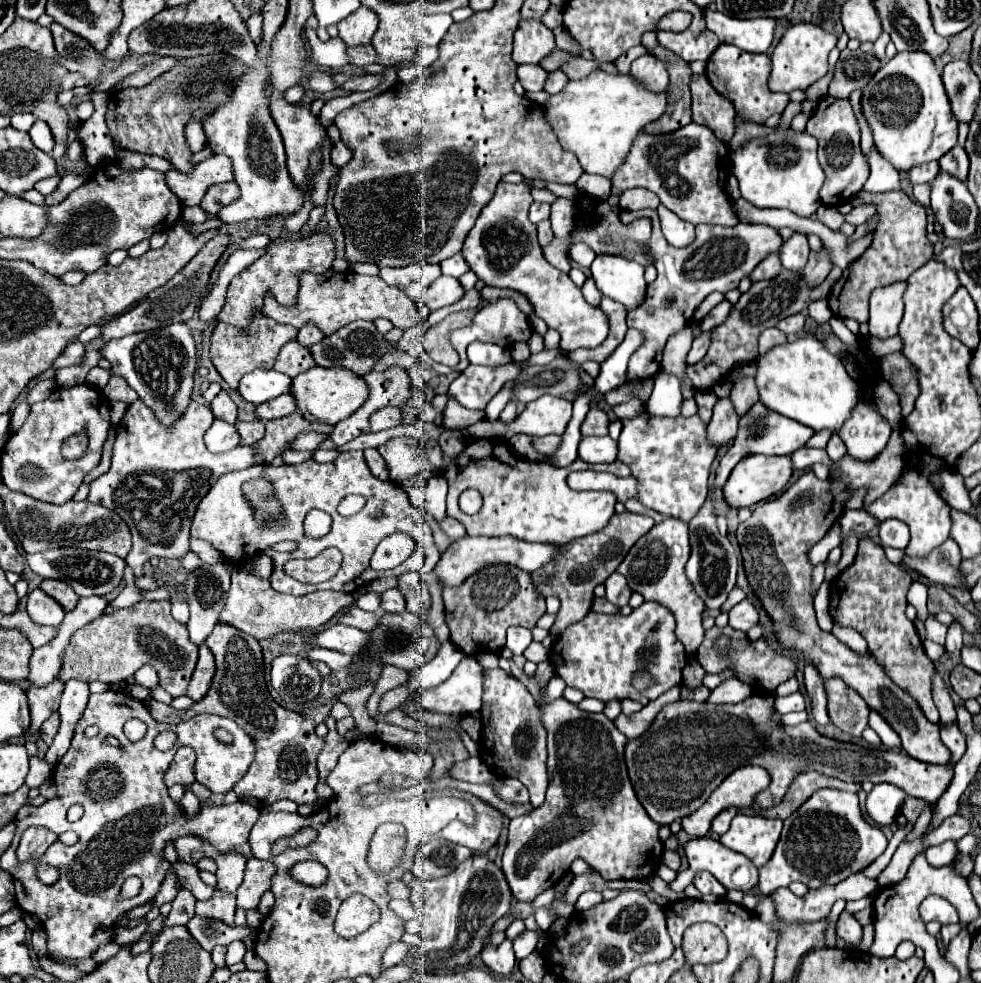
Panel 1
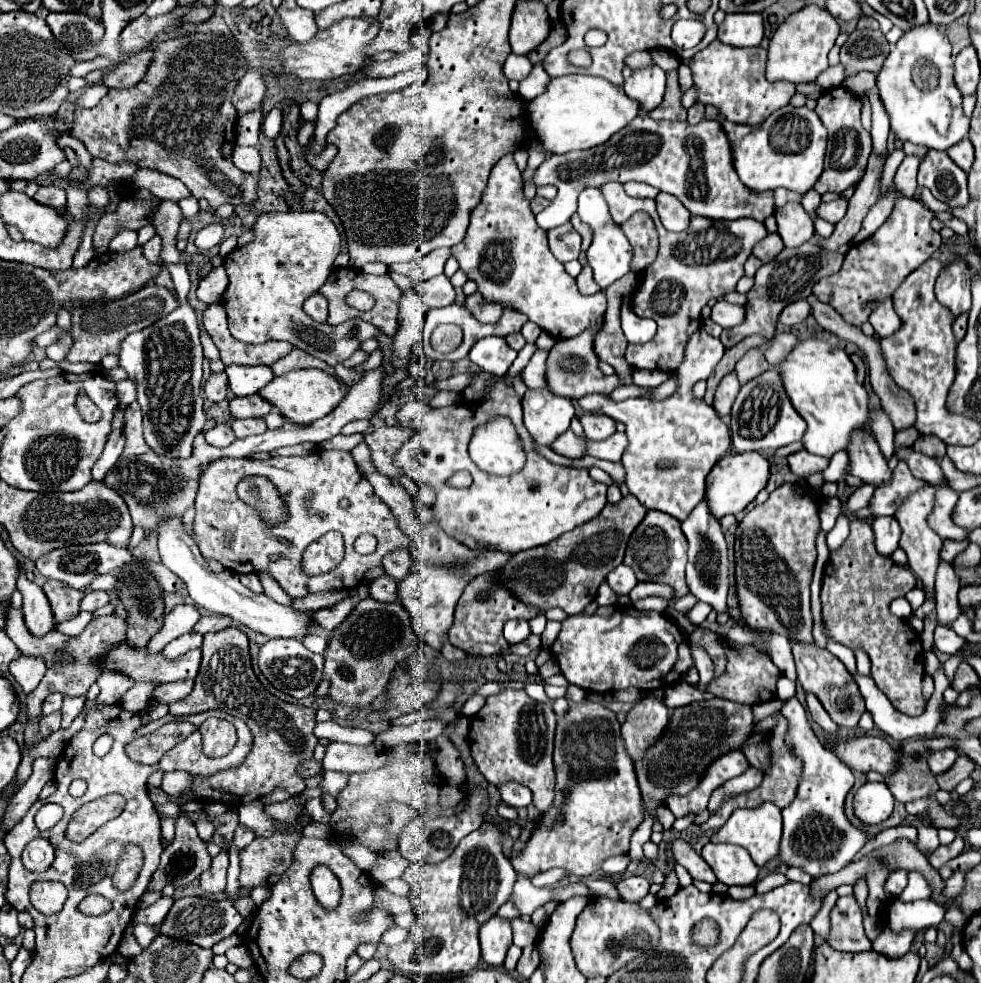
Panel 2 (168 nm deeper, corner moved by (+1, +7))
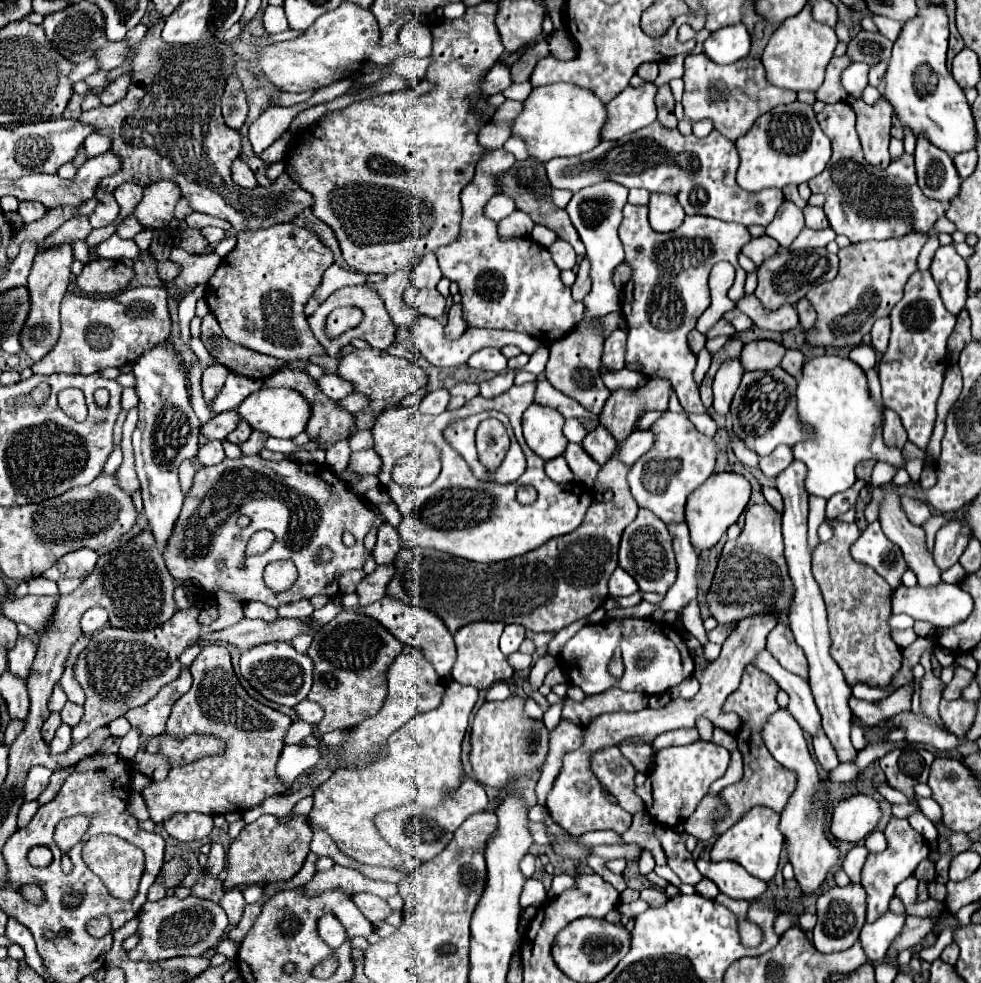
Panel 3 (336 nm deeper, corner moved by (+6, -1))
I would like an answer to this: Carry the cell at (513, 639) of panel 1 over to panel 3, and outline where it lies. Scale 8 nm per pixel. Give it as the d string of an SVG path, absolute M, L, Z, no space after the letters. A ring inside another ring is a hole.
M506 625L504 627L504 633L500 637L500 649L504 655L510 655L514 651L518 651L520 643L524 641L524 627L520 625Z

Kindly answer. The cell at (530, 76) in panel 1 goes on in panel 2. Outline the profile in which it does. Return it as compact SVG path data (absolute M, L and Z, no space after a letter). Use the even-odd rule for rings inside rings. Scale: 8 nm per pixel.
M513 53L507 57L505 67L503 67L505 75L507 75L509 79L517 79L517 81L523 81L523 79L531 73L531 69L533 69L533 63L531 63L527 57L513 55Z

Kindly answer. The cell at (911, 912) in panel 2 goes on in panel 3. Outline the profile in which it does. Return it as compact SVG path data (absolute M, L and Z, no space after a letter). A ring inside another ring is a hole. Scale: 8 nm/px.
M888 911L876 923L866 923L862 927L860 945L862 945L864 955L870 965L884 961L888 947L892 945L892 941L904 927L904 919L906 919L906 915L894 915Z

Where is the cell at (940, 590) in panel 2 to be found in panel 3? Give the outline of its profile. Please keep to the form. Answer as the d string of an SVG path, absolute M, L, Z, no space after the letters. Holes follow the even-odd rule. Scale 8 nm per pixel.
M884 485L884 503L880 509L880 523L890 541L894 541L908 561L908 567L916 573L918 583L928 587L940 583L940 573L932 561L932 555L926 547L924 531L918 525L912 525L902 507L900 507L900 495L896 487Z

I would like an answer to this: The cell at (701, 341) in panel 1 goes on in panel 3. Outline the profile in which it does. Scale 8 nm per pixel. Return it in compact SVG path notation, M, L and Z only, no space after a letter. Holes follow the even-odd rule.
M720 319L706 337L714 337L714 335L728 335L728 337L732 337L734 333L736 333L736 329L732 329L732 325L726 319Z

